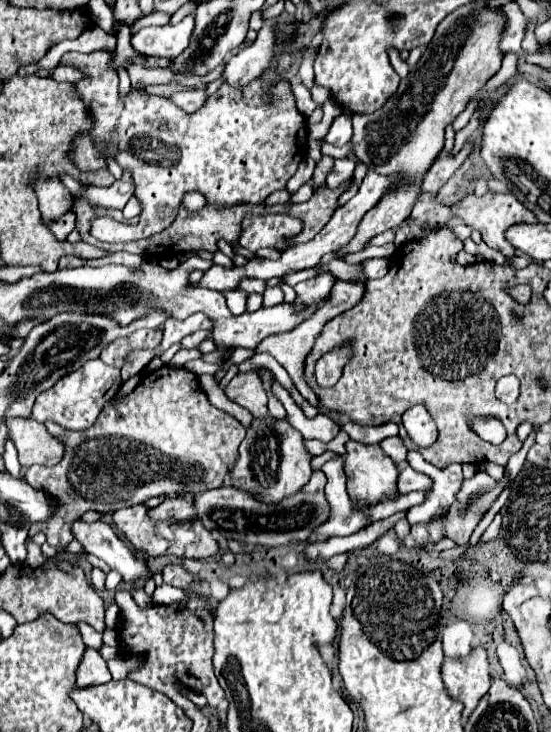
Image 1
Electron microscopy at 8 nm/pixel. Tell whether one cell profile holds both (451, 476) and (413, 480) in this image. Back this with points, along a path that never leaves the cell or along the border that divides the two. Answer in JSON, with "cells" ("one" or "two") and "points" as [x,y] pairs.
{"cells":"two","points":[[409,465],[433,479],[433,485],[428,491]]}

